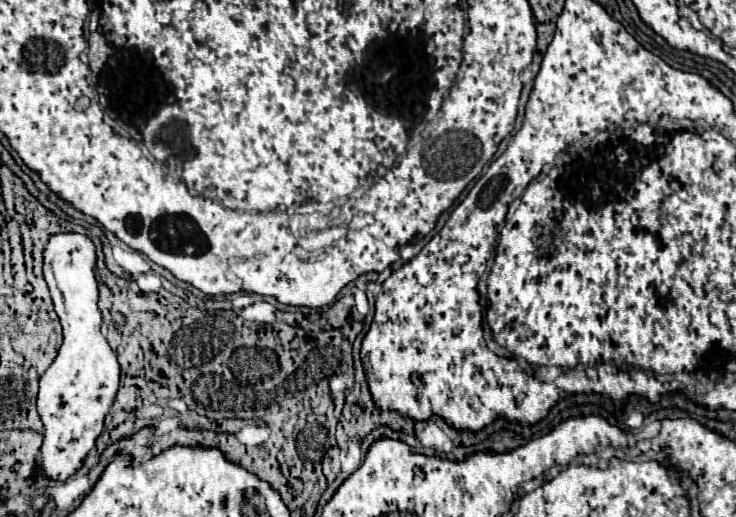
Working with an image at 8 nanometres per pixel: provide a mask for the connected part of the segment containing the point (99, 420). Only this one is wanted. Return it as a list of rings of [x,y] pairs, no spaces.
[[[80,233],[52,235],[44,249],[44,279],[64,329],[64,343],[54,363],[40,377],[38,413],[46,429],[40,465],[50,479],[64,481],[80,469],[96,437],[102,433],[104,417],[118,391],[120,365],[100,333],[102,313],[98,309],[96,245],[92,239]]]

